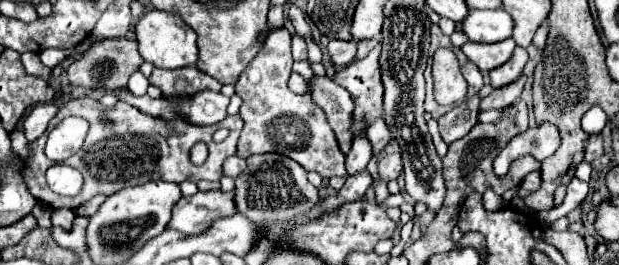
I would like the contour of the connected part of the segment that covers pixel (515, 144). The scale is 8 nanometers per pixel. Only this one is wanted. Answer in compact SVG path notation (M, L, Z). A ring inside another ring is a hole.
M540 125L534 129L528 129L522 135L516 135L516 139L512 139L508 143L508 147L504 147L500 151L500 155L496 157L493 163L493 170L495 174L503 178L508 171L512 161L524 157L524 155L532 155L536 161L544 161L548 157L554 155L554 151L558 151L562 143L560 131L554 125Z

